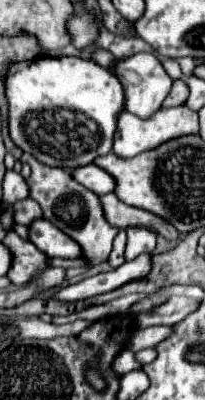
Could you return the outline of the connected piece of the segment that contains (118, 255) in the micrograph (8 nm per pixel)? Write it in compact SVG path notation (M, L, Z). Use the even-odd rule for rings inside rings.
M121 229L119 235L117 235L115 241L113 241L113 251L111 251L109 259L107 259L107 263L109 263L113 269L117 269L117 267L121 267L121 265L125 263L125 243L127 243L127 233Z

